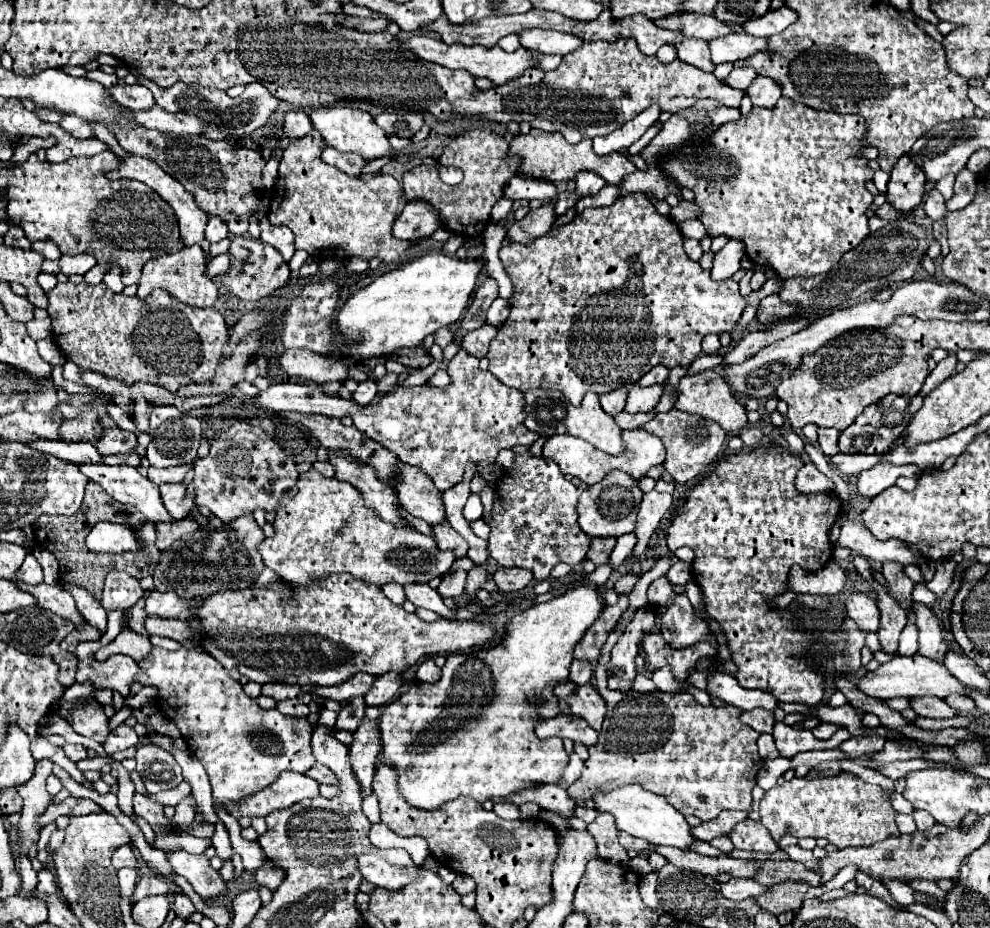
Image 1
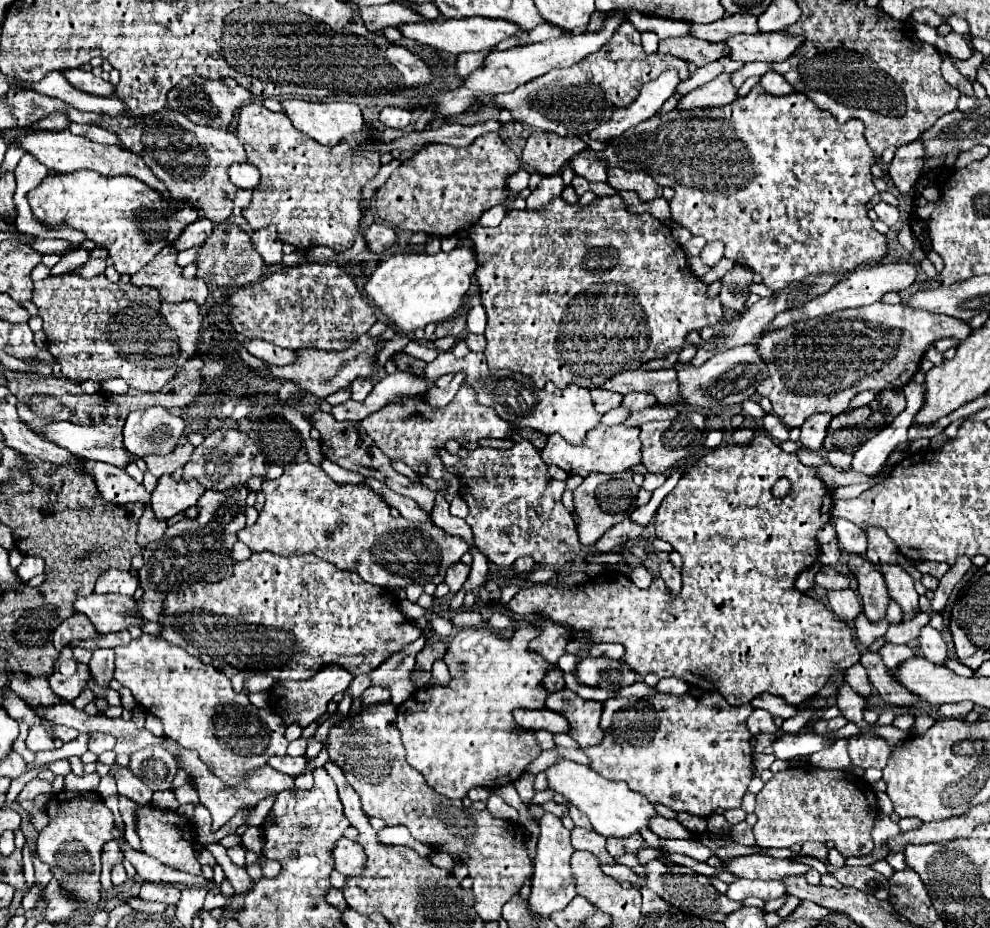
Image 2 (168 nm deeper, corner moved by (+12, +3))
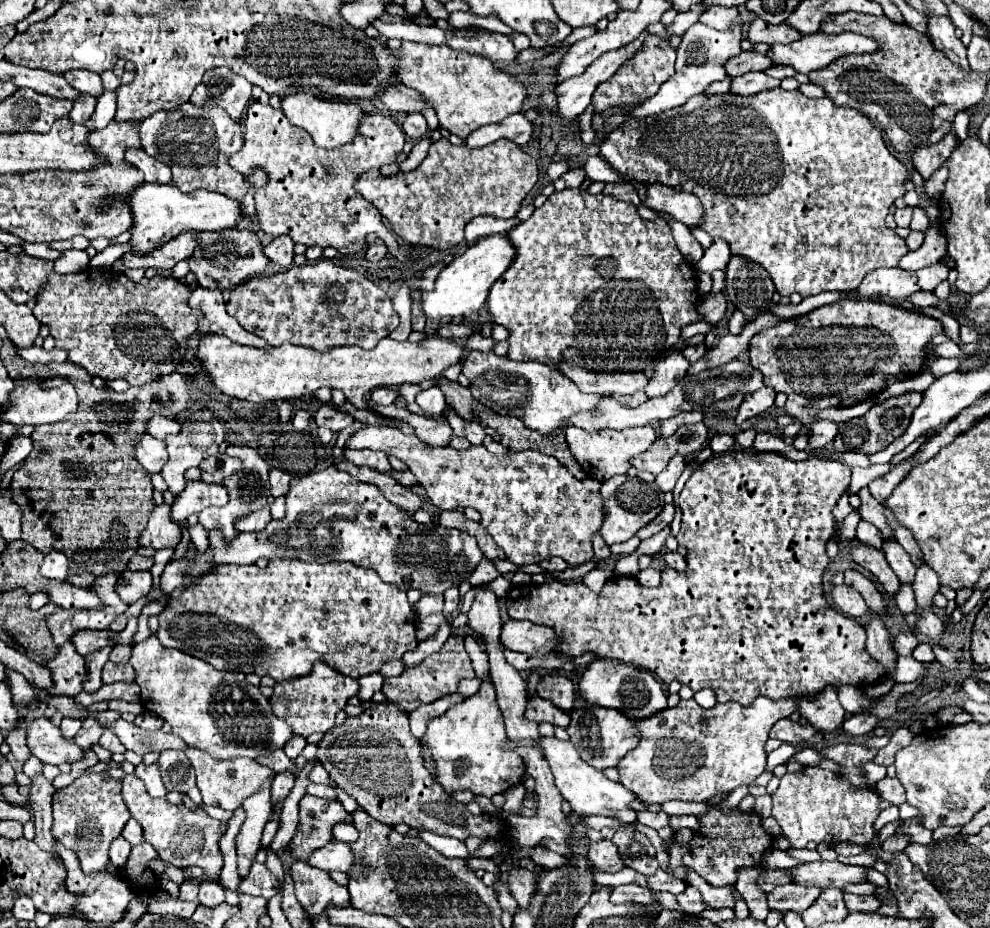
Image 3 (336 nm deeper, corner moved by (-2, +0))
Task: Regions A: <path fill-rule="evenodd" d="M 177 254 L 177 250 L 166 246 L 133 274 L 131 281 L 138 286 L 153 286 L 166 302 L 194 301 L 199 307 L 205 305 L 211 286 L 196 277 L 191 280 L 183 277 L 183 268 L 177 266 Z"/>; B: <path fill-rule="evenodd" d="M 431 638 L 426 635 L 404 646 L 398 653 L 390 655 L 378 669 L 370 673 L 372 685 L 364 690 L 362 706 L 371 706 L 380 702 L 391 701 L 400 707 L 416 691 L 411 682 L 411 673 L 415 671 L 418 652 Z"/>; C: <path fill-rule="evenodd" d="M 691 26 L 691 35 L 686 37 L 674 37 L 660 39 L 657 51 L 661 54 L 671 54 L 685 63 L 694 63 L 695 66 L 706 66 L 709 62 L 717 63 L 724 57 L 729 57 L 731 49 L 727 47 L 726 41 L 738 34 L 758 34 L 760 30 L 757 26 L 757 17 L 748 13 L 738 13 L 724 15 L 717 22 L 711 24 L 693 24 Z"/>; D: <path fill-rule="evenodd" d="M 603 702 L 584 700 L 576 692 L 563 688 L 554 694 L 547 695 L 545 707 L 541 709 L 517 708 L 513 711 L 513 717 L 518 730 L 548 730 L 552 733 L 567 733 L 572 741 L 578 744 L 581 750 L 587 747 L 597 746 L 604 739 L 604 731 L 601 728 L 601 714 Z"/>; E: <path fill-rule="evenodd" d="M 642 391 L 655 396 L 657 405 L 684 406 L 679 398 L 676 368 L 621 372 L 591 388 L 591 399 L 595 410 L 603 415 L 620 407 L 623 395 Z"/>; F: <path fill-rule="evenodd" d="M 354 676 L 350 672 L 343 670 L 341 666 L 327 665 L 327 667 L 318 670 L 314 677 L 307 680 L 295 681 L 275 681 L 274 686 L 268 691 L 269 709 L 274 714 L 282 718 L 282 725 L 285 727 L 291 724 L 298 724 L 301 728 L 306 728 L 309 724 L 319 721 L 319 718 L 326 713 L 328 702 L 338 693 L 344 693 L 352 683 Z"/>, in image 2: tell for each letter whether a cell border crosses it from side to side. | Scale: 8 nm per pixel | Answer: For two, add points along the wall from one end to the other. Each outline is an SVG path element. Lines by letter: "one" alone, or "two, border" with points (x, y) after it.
A: one
B: two, border (373, 685), (384, 684), (389, 689), (391, 700)
C: two, border (690, 35), (712, 42), (725, 43)
D: two, border (544, 707), (557, 711), (566, 720), (567, 733)
E: two, border (595, 387), (599, 386), (623, 394)
F: one

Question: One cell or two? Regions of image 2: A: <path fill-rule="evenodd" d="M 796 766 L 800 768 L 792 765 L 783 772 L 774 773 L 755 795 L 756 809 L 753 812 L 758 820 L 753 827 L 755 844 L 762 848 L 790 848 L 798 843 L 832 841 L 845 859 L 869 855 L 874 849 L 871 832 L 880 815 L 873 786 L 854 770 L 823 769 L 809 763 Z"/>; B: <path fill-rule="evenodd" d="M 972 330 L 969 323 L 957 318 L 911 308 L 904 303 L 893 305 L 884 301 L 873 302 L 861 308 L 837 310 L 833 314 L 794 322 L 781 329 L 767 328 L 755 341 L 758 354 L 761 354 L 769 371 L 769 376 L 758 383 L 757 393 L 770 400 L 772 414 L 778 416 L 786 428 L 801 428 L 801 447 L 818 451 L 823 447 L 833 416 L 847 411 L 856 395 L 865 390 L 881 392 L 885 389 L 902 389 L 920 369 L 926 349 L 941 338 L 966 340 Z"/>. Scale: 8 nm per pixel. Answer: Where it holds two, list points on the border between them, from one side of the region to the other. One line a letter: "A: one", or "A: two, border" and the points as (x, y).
A: one
B: two, border (833, 415), (829, 412), (813, 413), (801, 427)

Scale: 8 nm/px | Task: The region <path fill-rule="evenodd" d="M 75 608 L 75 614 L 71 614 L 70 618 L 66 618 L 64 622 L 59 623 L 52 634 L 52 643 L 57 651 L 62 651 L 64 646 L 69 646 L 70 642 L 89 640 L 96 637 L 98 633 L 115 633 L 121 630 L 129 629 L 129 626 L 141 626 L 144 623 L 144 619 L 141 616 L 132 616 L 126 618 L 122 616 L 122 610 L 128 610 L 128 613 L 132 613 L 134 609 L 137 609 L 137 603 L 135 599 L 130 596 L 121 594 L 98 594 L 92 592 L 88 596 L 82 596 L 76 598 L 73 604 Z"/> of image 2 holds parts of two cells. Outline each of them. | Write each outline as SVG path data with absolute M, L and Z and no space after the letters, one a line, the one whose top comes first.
M92 592L88 596L76 598L73 604L76 612L85 614L101 634L115 633L129 629L129 626L141 626L144 619L141 616L126 618L122 616L122 610L132 613L137 609L135 599L121 594L98 594Z
M75 612L55 628L52 634L52 643L57 651L62 651L64 646L70 645L70 642L89 640L96 637L97 634L97 628L92 621L85 614Z

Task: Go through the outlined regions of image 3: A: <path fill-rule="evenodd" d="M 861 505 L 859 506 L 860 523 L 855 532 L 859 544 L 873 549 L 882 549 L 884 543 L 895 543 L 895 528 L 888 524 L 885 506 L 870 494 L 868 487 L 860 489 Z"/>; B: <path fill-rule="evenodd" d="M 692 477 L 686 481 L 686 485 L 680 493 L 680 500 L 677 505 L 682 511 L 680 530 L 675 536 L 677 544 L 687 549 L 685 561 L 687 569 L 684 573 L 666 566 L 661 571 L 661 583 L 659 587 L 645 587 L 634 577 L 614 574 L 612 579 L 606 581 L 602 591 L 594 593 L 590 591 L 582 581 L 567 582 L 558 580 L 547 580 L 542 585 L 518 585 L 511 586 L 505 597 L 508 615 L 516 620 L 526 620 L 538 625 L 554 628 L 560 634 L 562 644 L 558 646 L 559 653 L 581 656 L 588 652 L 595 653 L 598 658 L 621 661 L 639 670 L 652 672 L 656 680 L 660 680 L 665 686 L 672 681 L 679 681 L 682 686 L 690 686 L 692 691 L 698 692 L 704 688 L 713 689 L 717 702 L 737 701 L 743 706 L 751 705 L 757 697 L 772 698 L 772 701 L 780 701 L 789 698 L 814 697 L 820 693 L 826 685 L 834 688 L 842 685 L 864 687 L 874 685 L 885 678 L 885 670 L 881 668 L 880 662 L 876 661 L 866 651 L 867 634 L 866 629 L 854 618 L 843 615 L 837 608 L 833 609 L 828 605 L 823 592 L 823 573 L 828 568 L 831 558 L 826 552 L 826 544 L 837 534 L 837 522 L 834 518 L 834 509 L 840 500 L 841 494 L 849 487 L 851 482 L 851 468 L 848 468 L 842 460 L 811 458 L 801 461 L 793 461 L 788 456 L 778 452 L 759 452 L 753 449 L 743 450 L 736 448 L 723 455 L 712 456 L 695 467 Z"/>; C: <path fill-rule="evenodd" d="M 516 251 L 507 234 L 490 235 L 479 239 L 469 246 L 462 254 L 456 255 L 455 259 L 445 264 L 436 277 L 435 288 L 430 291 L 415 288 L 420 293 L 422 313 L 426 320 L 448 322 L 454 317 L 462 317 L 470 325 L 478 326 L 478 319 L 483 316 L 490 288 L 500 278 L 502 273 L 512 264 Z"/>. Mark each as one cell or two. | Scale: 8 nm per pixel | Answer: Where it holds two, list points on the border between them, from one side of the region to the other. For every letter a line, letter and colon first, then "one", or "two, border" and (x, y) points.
A: two, border (861, 520), (866, 520), (872, 524), (884, 542)
B: one
C: one

